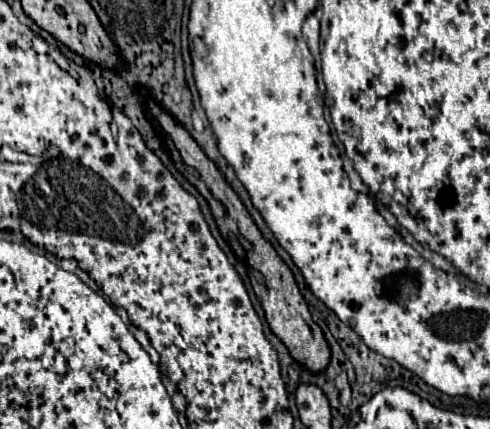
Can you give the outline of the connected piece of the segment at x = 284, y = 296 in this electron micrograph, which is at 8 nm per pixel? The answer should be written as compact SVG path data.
M149 101L149 103L151 103L151 113L159 119L159 127L167 135L173 135L173 143L175 143L177 153L179 153L179 159L175 161L175 167L207 199L207 203L211 207L211 213L213 213L213 217L219 225L221 235L229 241L237 259L241 259L247 265L253 291L255 291L255 295L259 297L259 301L265 309L265 317L267 317L267 323L269 323L271 331L285 343L291 357L299 365L303 365L311 373L323 373L329 365L331 349L329 349L329 345L323 337L321 327L311 319L311 313L307 309L307 303L305 303L295 279L293 279L293 273L283 263L283 259L277 255L277 251L271 247L271 243L261 235L261 231L257 229L255 221L251 219L249 211L245 209L245 205L241 203L237 193L229 187L229 183L223 179L223 175L219 173L215 163L201 151L201 147L195 143L195 139L171 115L167 115L161 109L161 105L155 105L153 101Z

